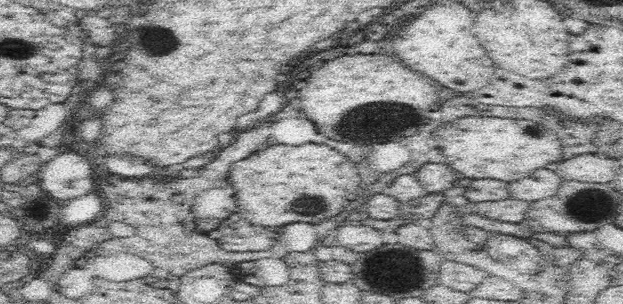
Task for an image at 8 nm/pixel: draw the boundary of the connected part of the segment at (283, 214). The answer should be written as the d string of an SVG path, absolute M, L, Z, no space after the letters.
M308 142L302 146L276 144L276 146L268 146L266 150L258 150L256 154L244 160L234 162L230 167L228 181L236 191L236 198L242 212L240 215L252 224L279 229L293 222L308 222L324 230L326 216L332 221L332 216L336 216L342 210L342 202L344 202L342 184L356 182L360 186L361 182L368 181L362 167L361 160L346 158L326 144L314 144L314 142Z

